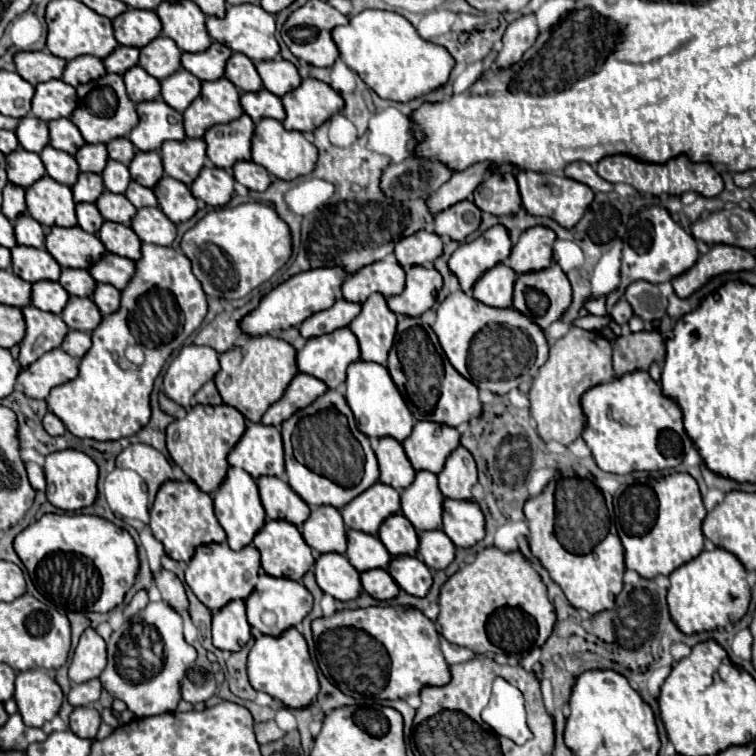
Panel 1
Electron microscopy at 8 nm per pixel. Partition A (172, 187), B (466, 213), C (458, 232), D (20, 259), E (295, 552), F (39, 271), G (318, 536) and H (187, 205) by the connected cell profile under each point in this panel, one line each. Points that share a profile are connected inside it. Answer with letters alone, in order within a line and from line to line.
A H
B C
D F
E
G

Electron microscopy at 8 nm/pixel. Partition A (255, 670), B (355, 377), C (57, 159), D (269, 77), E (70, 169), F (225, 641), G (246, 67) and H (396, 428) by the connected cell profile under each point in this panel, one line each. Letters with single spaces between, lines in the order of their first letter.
A
B H
C E
D
F
G

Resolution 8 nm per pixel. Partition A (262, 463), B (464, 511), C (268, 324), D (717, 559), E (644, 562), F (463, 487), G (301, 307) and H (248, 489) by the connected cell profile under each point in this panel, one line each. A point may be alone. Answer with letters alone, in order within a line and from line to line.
A
B
C G
D
E
F
H

